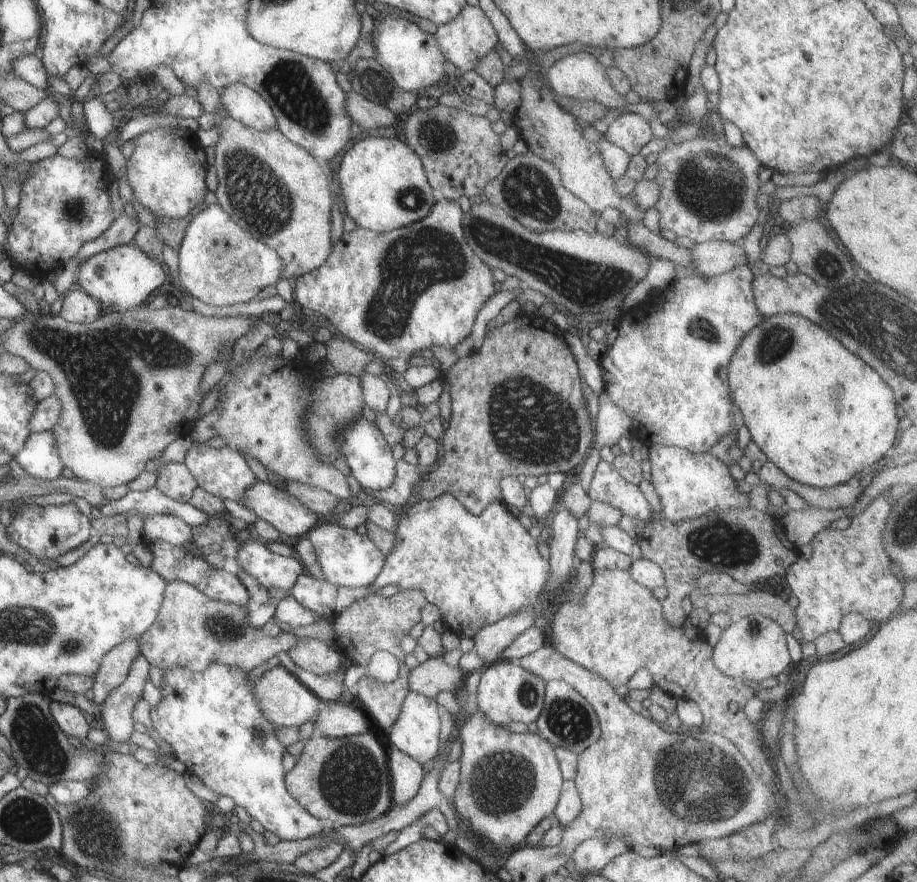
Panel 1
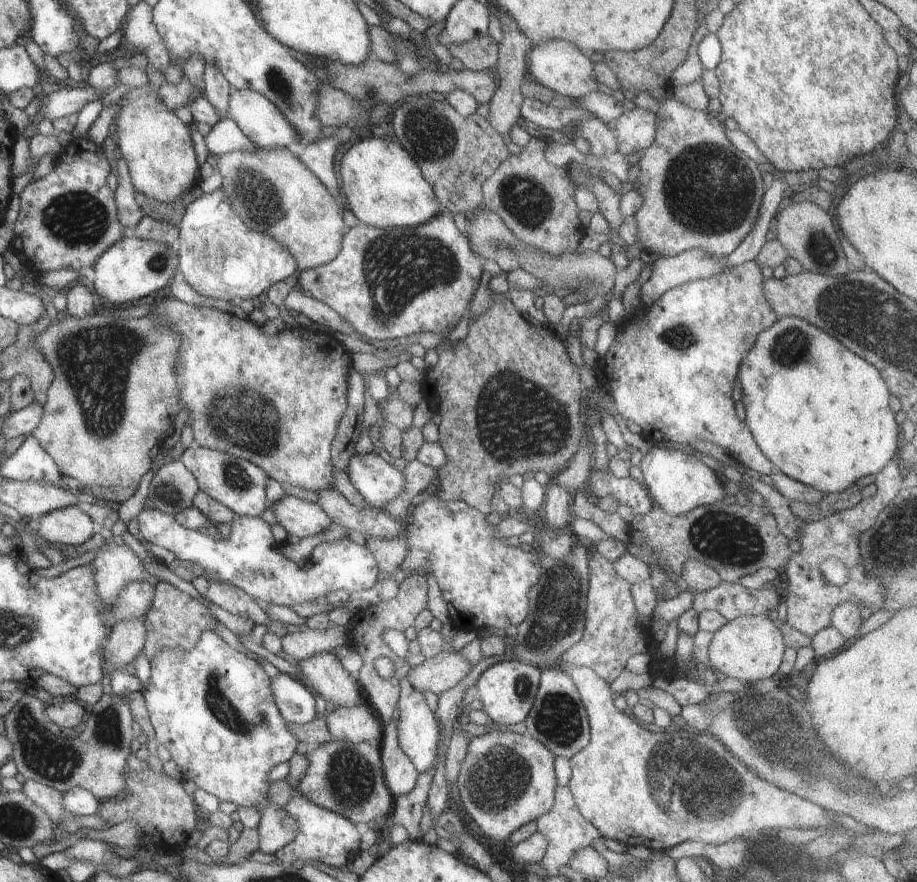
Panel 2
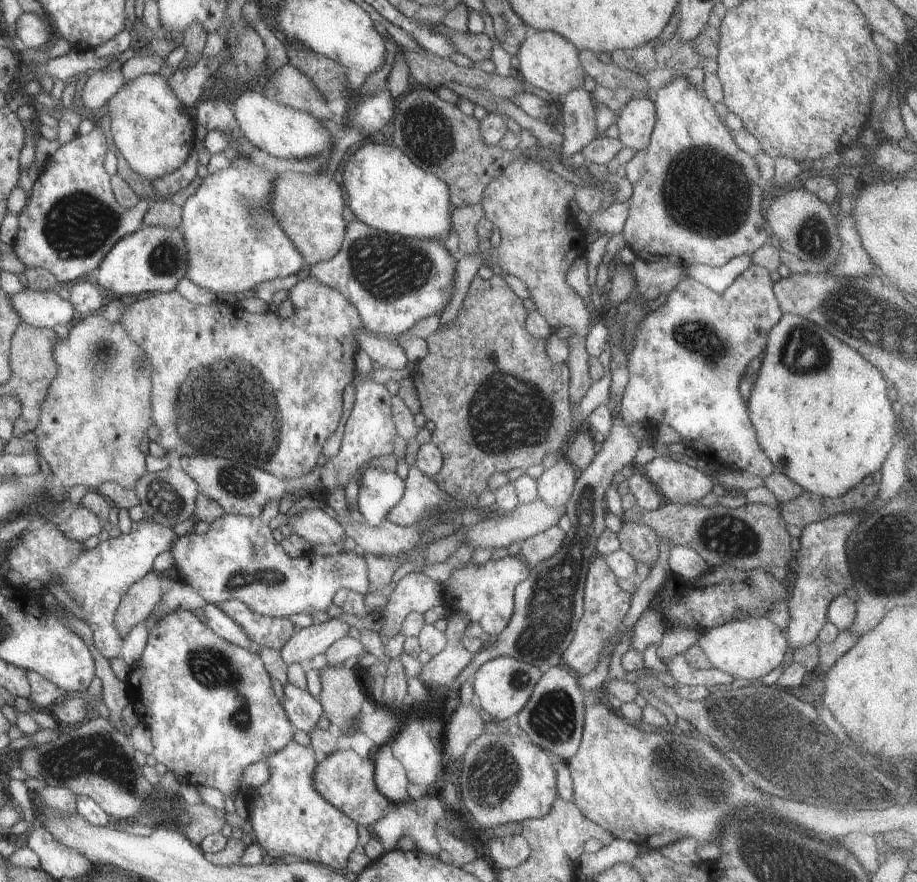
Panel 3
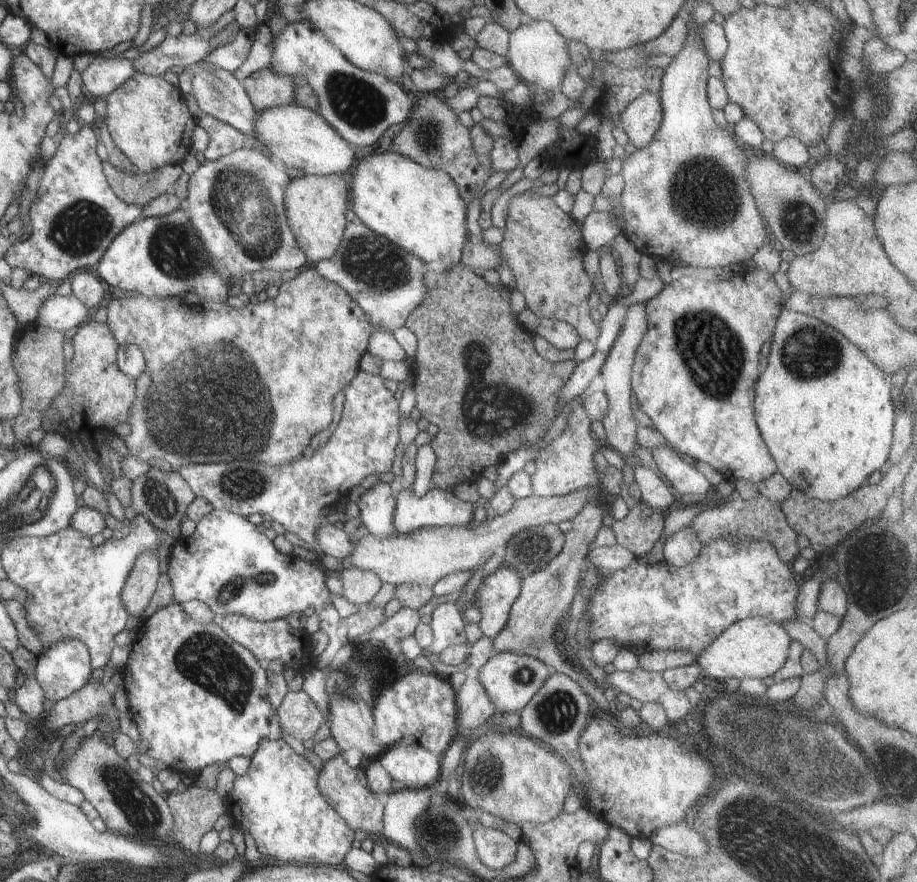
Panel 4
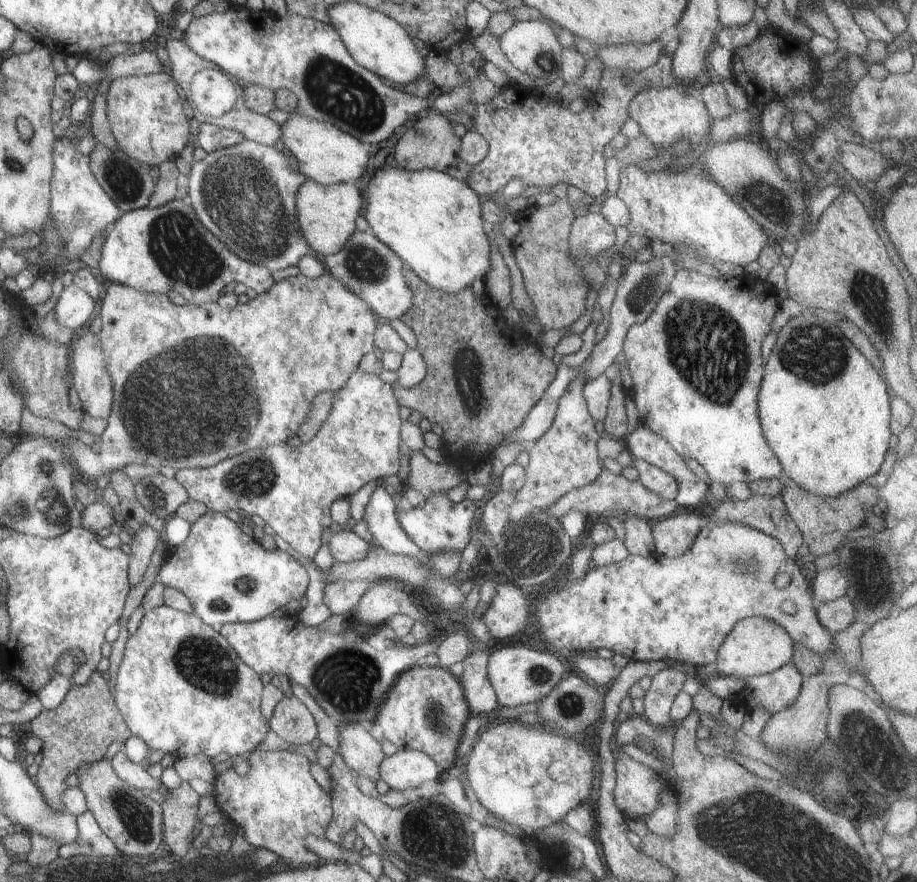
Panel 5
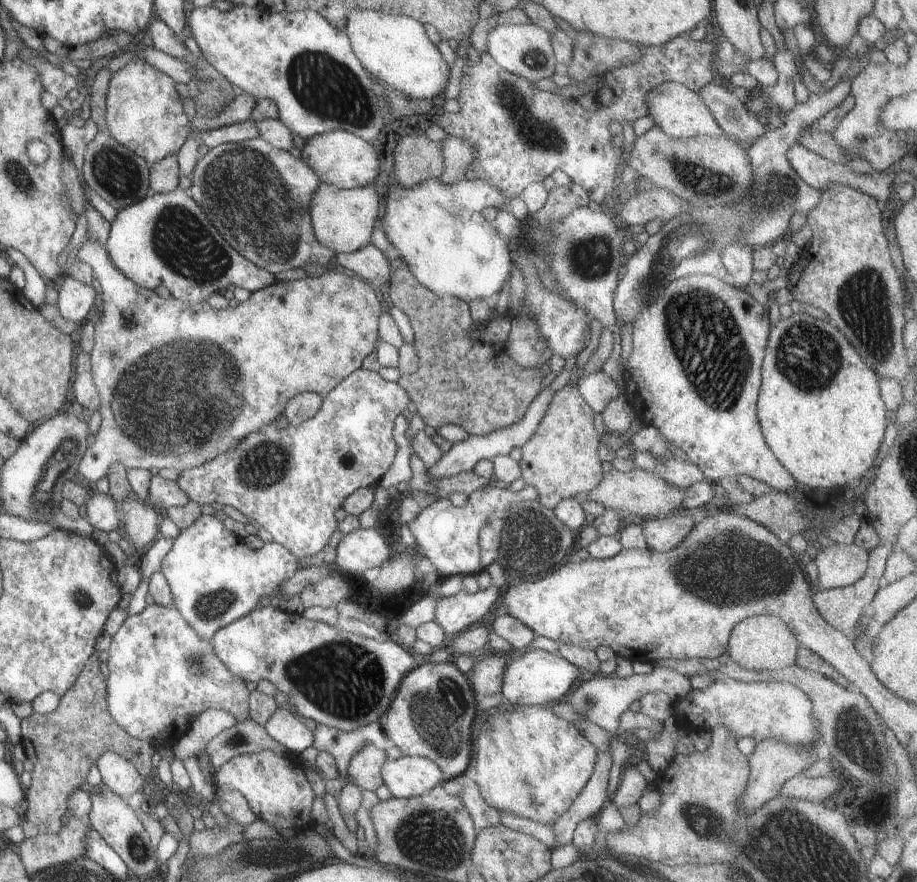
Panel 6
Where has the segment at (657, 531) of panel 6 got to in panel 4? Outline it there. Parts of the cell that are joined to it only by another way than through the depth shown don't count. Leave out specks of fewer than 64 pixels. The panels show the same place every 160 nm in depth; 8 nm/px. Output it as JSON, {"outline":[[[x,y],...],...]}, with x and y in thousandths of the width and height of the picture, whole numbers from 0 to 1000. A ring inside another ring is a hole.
{"outline":[[[750,594],[750,596],[746,596],[744,601],[737,603],[737,605],[733,605],[722,621],[726,638],[745,644],[750,642],[761,630],[764,616],[761,608],[759,608],[759,603]]]}

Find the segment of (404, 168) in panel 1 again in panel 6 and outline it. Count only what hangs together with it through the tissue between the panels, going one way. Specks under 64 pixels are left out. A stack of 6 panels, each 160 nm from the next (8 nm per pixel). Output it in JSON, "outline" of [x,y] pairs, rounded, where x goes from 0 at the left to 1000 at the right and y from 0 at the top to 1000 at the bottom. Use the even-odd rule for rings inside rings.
{"outline":[[[469,201],[448,212],[427,209],[421,222],[421,238],[414,259],[432,281],[435,291],[441,294],[451,315],[477,337],[491,334],[509,344],[518,338],[535,342],[555,317],[559,295],[555,272],[543,263],[539,253],[526,246],[526,237],[540,234],[545,238],[555,229],[556,226],[544,213],[523,203],[511,205],[506,202],[487,210],[475,201]]]}

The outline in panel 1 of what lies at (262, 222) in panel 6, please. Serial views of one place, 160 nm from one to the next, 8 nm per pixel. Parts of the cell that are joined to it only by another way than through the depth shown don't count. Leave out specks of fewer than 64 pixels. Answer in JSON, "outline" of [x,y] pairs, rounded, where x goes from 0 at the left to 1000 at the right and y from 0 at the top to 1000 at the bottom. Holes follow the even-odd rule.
{"outline":[[[239,231],[229,232],[212,245],[193,287],[197,327],[234,348],[270,342],[291,324],[301,322],[309,305],[303,287],[257,254]]]}

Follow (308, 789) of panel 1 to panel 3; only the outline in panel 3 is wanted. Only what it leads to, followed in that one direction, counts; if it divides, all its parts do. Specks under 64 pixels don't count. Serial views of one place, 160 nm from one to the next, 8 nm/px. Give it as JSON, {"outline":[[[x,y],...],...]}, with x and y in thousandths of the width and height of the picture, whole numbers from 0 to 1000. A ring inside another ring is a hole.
{"outline":[[[385,849],[370,850],[346,866],[342,873],[342,893],[361,914],[381,925],[388,935],[402,940],[418,927],[424,910],[408,889],[408,864],[403,859],[394,859]]]}

